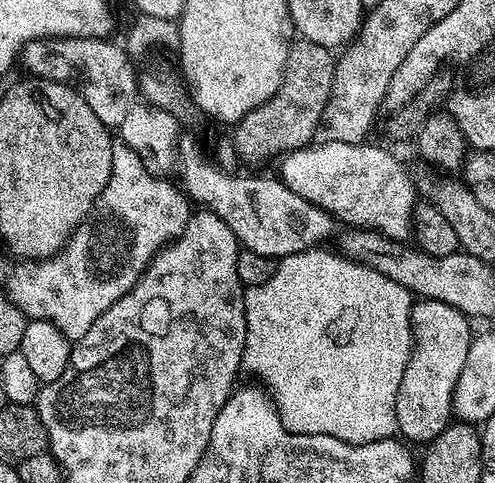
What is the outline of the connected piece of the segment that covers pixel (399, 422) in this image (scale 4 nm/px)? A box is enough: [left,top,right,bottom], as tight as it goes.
[396,298,474,443]

